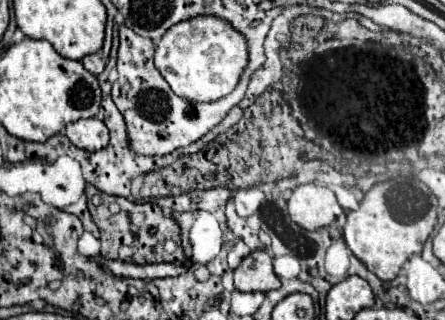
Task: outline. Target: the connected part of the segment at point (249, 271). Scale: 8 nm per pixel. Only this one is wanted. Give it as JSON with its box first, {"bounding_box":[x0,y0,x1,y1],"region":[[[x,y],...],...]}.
{"bounding_box":[234,251,282,291],"region":[[[252,251],[234,269],[234,285],[238,291],[272,291],[282,283],[272,269],[272,255],[268,251]]]}

